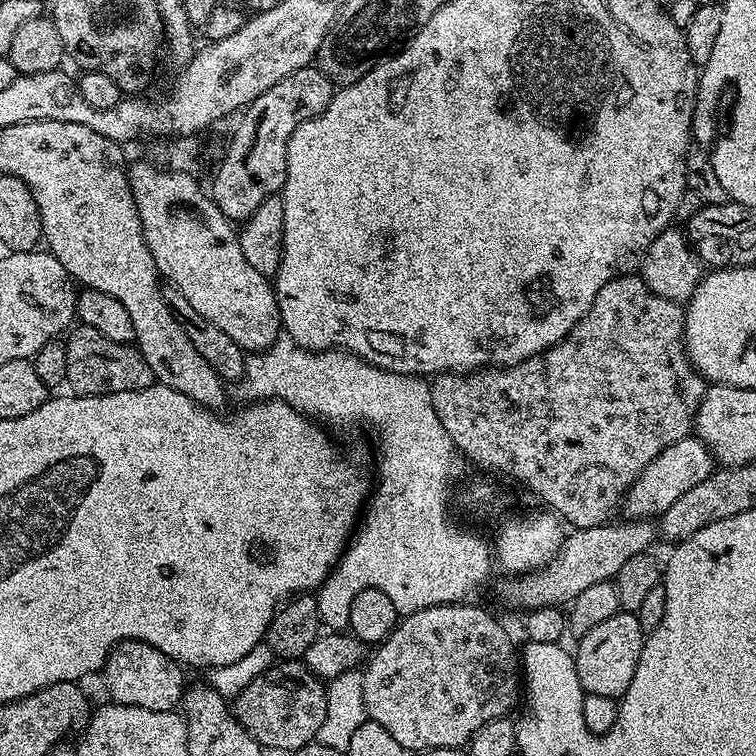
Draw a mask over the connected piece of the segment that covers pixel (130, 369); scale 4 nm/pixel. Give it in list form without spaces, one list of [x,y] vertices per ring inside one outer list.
[[[80,324],[67,333],[66,343],[66,384],[78,396],[105,396],[118,394],[126,390],[142,390],[149,388],[154,377],[146,358],[142,358],[135,343],[123,344],[106,338],[106,334],[98,334],[90,326]]]

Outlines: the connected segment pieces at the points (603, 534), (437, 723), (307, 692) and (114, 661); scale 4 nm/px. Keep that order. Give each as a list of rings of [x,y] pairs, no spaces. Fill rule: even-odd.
[[[624,518],[621,524],[609,522],[593,528],[577,528],[565,535],[564,543],[556,557],[543,568],[534,568],[530,572],[508,574],[497,586],[500,600],[508,608],[558,608],[571,605],[582,590],[594,586],[594,582],[615,581],[618,570],[634,554],[642,554],[651,549],[651,544],[658,540],[658,528],[648,518]]]
[[[457,602],[455,604],[432,604],[428,608],[419,608],[416,612],[409,612],[397,623],[396,629],[385,638],[375,649],[376,652],[367,661],[368,668],[363,669],[364,674],[364,710],[367,719],[378,722],[378,726],[384,727],[398,742],[398,746],[407,748],[409,753],[414,754],[418,750],[430,750],[450,746],[451,748],[463,748],[471,741],[475,734],[486,722],[499,720],[509,715],[512,703],[516,700],[516,687],[519,689],[522,684],[518,675],[518,652],[512,649],[512,640],[508,632],[487,612],[484,608],[472,604],[476,602]]]
[[[280,660],[267,668],[246,690],[242,690],[234,698],[234,715],[247,732],[258,741],[261,748],[271,750],[277,748],[280,752],[294,754],[302,746],[313,743],[316,740],[318,730],[326,719],[326,698],[328,690],[325,681],[318,677],[300,660]]]
[[[124,640],[117,644],[108,655],[102,669],[107,699],[117,704],[138,706],[142,710],[162,710],[171,712],[181,707],[186,683],[185,669],[171,660],[162,650],[141,640]]]

